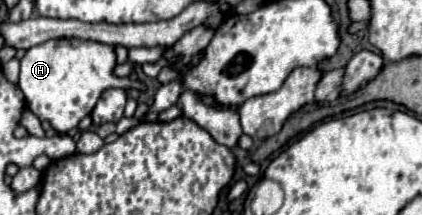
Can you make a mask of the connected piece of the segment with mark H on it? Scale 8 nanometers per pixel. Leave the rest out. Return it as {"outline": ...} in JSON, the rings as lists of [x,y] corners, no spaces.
{"outline":[[[50,39],[26,51],[20,59],[20,89],[26,97],[28,109],[40,119],[50,121],[56,131],[70,131],[78,121],[94,109],[100,93],[107,88],[135,88],[145,91],[146,86],[139,80],[120,79],[112,73],[116,65],[114,47],[82,39]]]}

